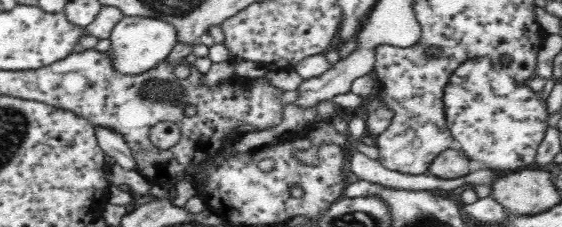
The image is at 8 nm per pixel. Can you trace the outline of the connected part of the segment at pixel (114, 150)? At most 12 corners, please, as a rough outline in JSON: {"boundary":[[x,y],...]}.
{"boundary":[[95,125],[99,146],[125,170],[136,170],[125,135]]}

